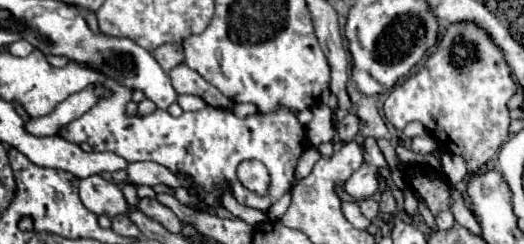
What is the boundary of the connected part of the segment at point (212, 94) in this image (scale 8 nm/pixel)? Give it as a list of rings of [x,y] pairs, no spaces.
[[[186,65],[174,67],[170,71],[170,79],[172,79],[172,85],[178,95],[198,95],[210,107],[218,107],[218,109],[232,107],[232,101],[228,97],[224,97],[214,85],[210,85],[206,79],[202,79],[196,71],[192,71]]]

